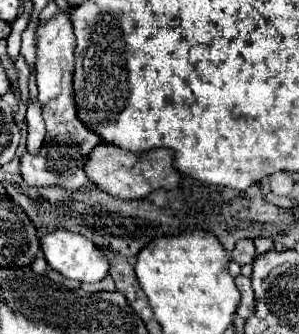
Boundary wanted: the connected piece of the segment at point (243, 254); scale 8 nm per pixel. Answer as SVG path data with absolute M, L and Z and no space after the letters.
M240 239L232 251L232 261L240 263L240 265L246 265L246 263L252 263L256 257L256 247L254 247L254 241L252 239Z

